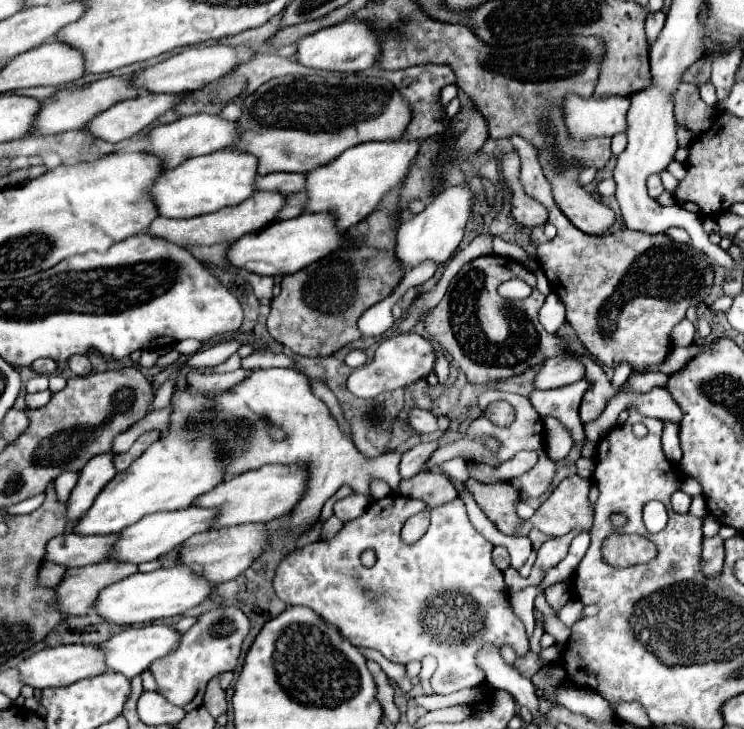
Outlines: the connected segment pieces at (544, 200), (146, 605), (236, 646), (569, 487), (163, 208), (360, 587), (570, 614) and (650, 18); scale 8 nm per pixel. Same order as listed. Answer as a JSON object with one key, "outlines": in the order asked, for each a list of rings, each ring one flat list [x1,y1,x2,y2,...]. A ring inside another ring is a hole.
{"outlines":[[[513,134,509,140,521,158,519,180,523,184,525,194,541,202,549,210,549,222,555,224,557,228,557,236,553,238,553,242,545,242,537,248,537,262,543,268,551,284,551,290,557,292,559,300,565,304,567,320,569,324,573,324,577,338,599,362,603,362,609,368,617,368,619,364,627,362,633,374,641,374,647,366,663,364,669,352,673,350,671,344,673,328,685,318,689,306,703,304,703,300,711,294,715,272,707,254,693,248,691,244,675,242,667,234,619,230,609,236,589,236,577,230,553,202,551,186,537,162,537,148,517,134]],[[181,566,167,568,167,570,159,568,159,570,147,572,147,574,137,572,129,578,123,578,119,582,103,588,99,592,91,612,101,616,105,622,117,624,117,626,147,624,147,622,153,622,159,618,183,614,185,610,203,602,209,596,211,588,213,588,213,584,209,584,205,578,195,576,193,572,189,572,187,568,181,568]],[[237,606,213,608,213,610,205,612,205,614,201,614,201,616,197,618,197,622,181,636,179,646,177,646,173,652,169,652,167,656,163,656,161,660,155,660,155,662,149,666,149,670,151,670,153,676,155,676,155,682,161,686,159,693,165,696,169,702,173,702,173,704,177,704,177,706,181,706,183,710,189,712,189,710,195,706,193,700,195,700,197,692,205,692,207,682,209,682,213,676,217,676,217,674,223,672,223,670,235,670,235,666,237,666,237,662,239,662,239,654,241,654,241,644,243,644,243,640,245,640,247,634,249,634,249,618,247,618,247,616,241,612,241,608,237,608]],[[569,476,565,478,553,492,551,496,537,508,537,512,531,516,531,522,525,520,523,526,519,528,519,536,527,536,529,530,531,530,531,524,535,528,539,528,543,534,547,536,563,536,567,532,571,532,573,528,579,528,579,530,589,530,591,524,593,524,593,512,591,512,591,506,589,506,589,500,587,500,587,494,589,494,589,486,591,482,581,478,581,476]],[[219,150,213,154,187,158,173,170,161,172,149,196,157,206,157,212,165,218,193,218,201,214,211,214,219,208,233,206,243,202,255,192,255,176,257,176,257,160,245,152]],[[387,496,373,502,363,516,343,524,343,528,331,540,319,540,289,554,275,572,273,588,285,604,309,606,325,622,337,626,353,646,379,650,391,662,407,664,411,660,421,660,423,656,433,654,439,660,441,668,441,692,435,694,451,694,483,682,485,676,481,676,481,670,473,662,473,656,485,640,495,642,497,646,511,644,517,656,523,656,529,650,529,640,523,622,511,610,503,572,491,562,493,544,473,528,467,518,465,502,461,498,431,508,431,524,425,536,413,546,407,546,399,538,405,520,413,514,423,512,425,508,425,502,407,500,403,496],[365,550,373,550,377,554,377,562,371,568,365,568,359,560]],[[569,600,563,608,559,608,557,616,565,626,573,626,577,620,581,620,581,610,583,610,581,604,577,604,575,600]],[[655,12,655,14,647,14,647,24,645,24,645,32,647,32,647,40,649,46,657,40,657,36,661,34,665,24,665,14,663,12]]]}

